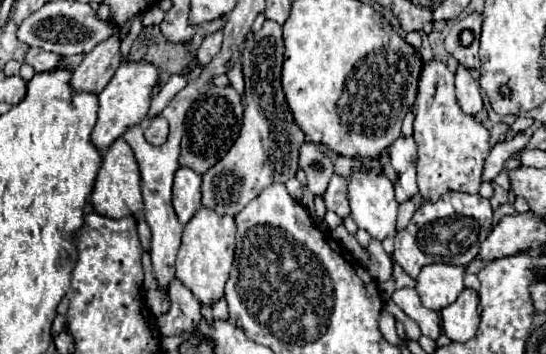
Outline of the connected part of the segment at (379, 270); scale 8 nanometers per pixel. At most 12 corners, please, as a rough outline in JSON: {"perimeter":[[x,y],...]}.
{"perimeter":[[372,239],[366,271],[376,281],[392,279],[394,261]]}

